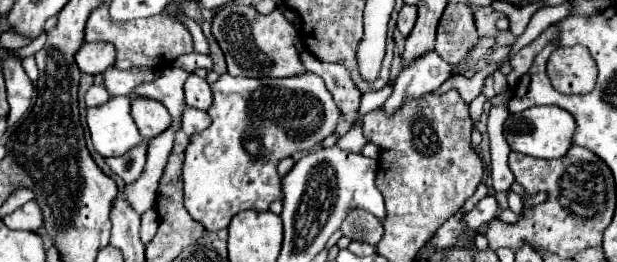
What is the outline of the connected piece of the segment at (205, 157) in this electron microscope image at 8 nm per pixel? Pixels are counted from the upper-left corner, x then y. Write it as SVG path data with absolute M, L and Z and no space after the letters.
M228 73L220 75L220 79L212 85L212 105L208 107L208 115L212 117L212 123L206 131L202 131L200 135L192 135L190 143L186 147L186 159L182 165L182 177L184 177L184 205L188 209L188 213L192 215L192 219L196 219L198 223L202 223L206 227L206 231L220 231L226 229L232 221L232 217L240 211L252 209L252 211L268 211L268 205L276 199L280 199L282 191L280 191L280 175L276 173L276 165L280 159L284 157L292 157L298 151L308 151L314 145L318 145L320 141L324 141L330 133L334 133L338 121L340 121L340 109L336 109L336 103L330 95L330 91L326 89L324 81L314 75L314 73L306 73L306 75L298 75L292 79L246 79L246 77L232 77Z

